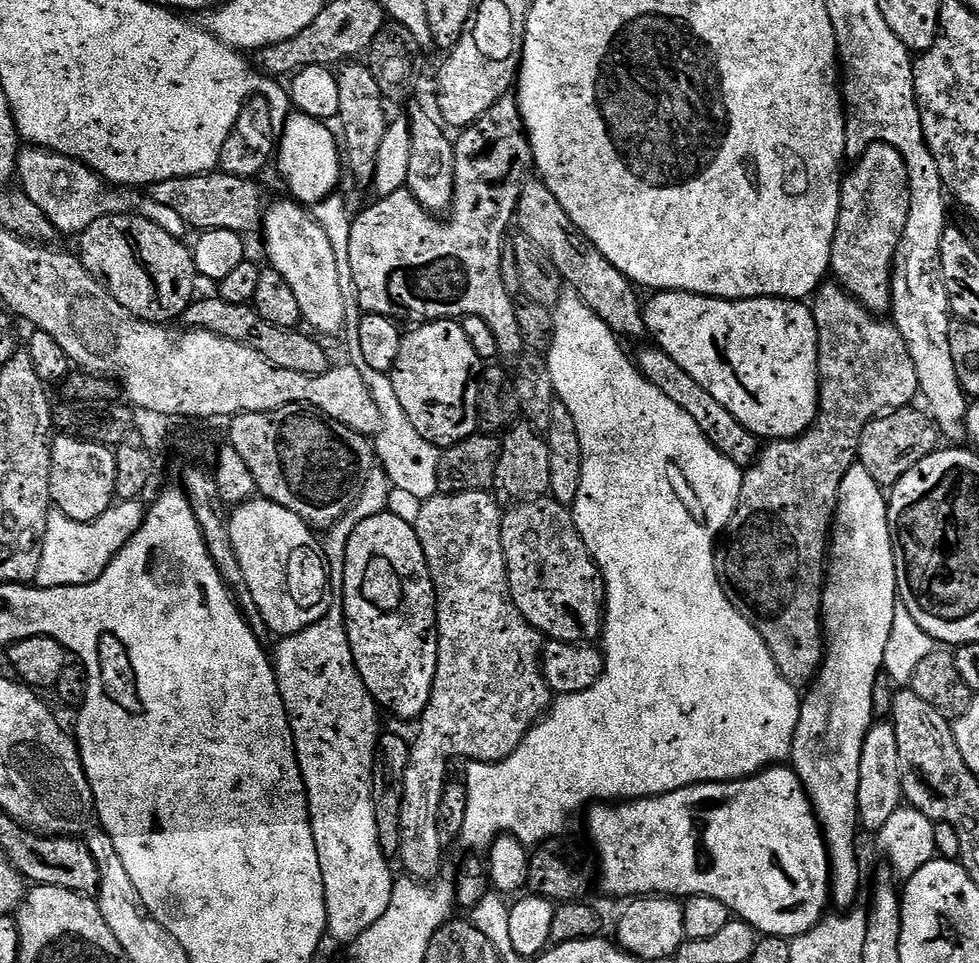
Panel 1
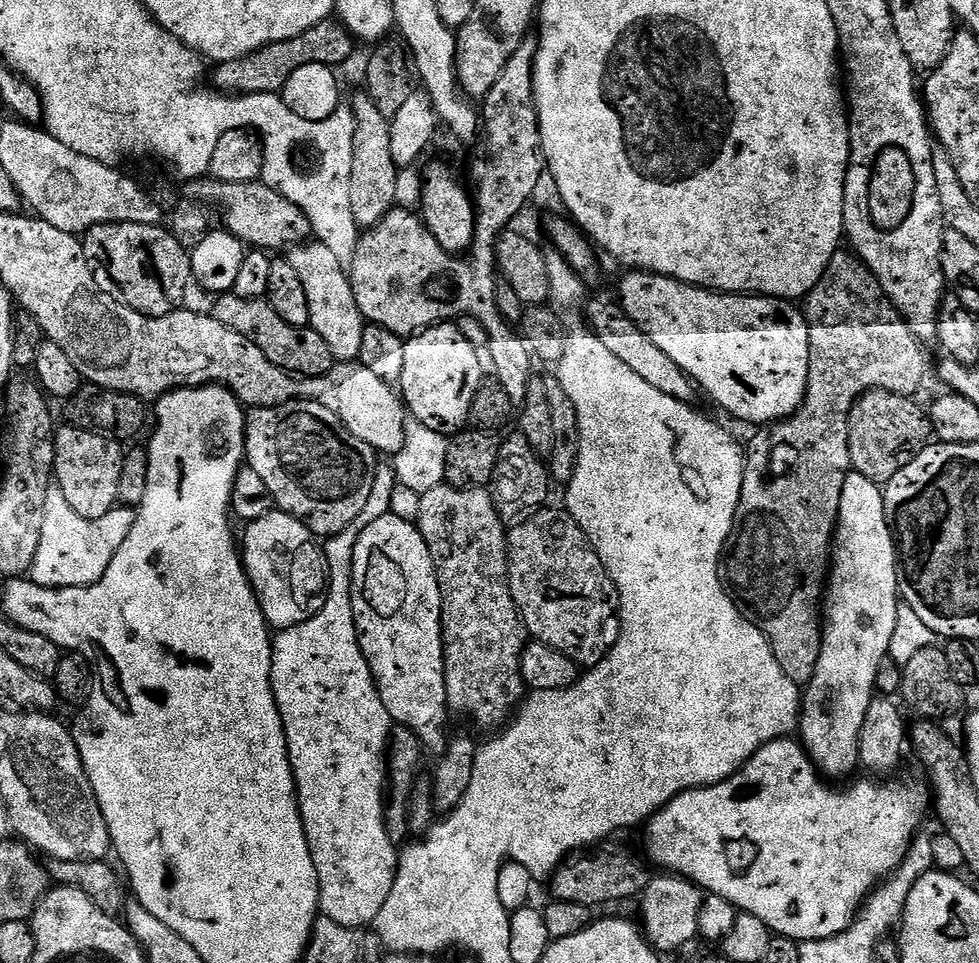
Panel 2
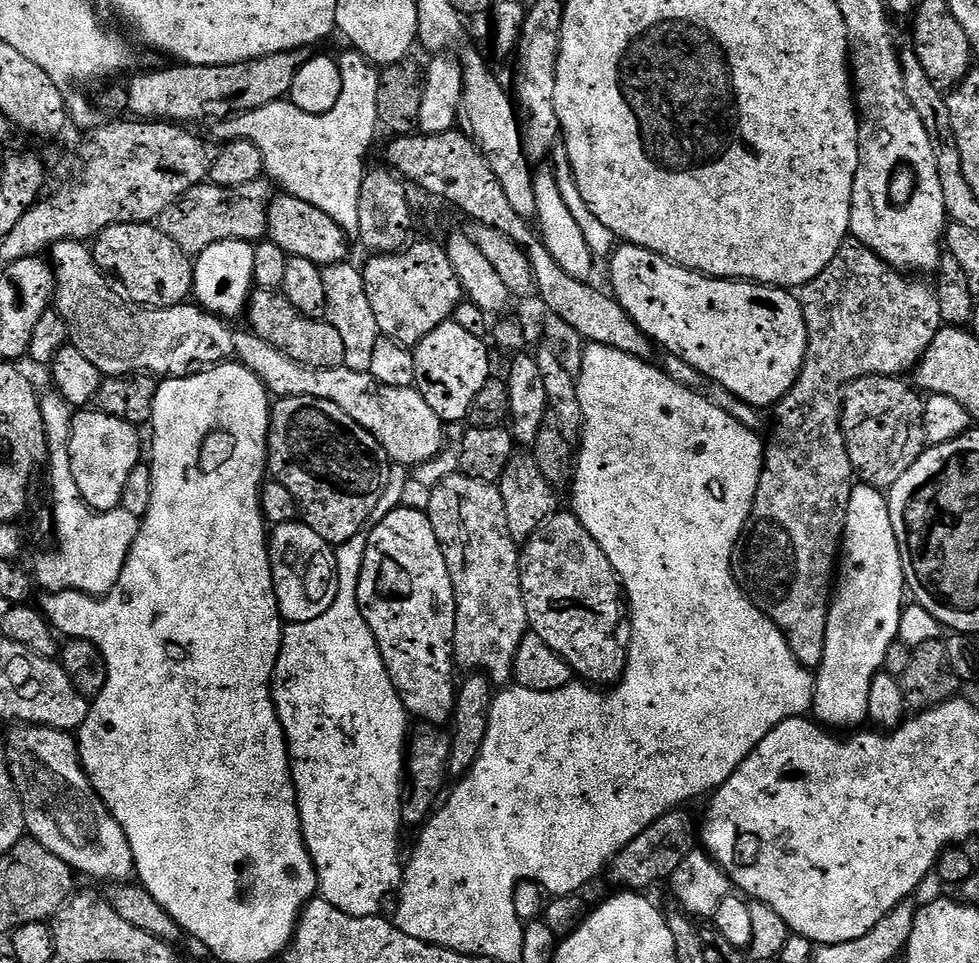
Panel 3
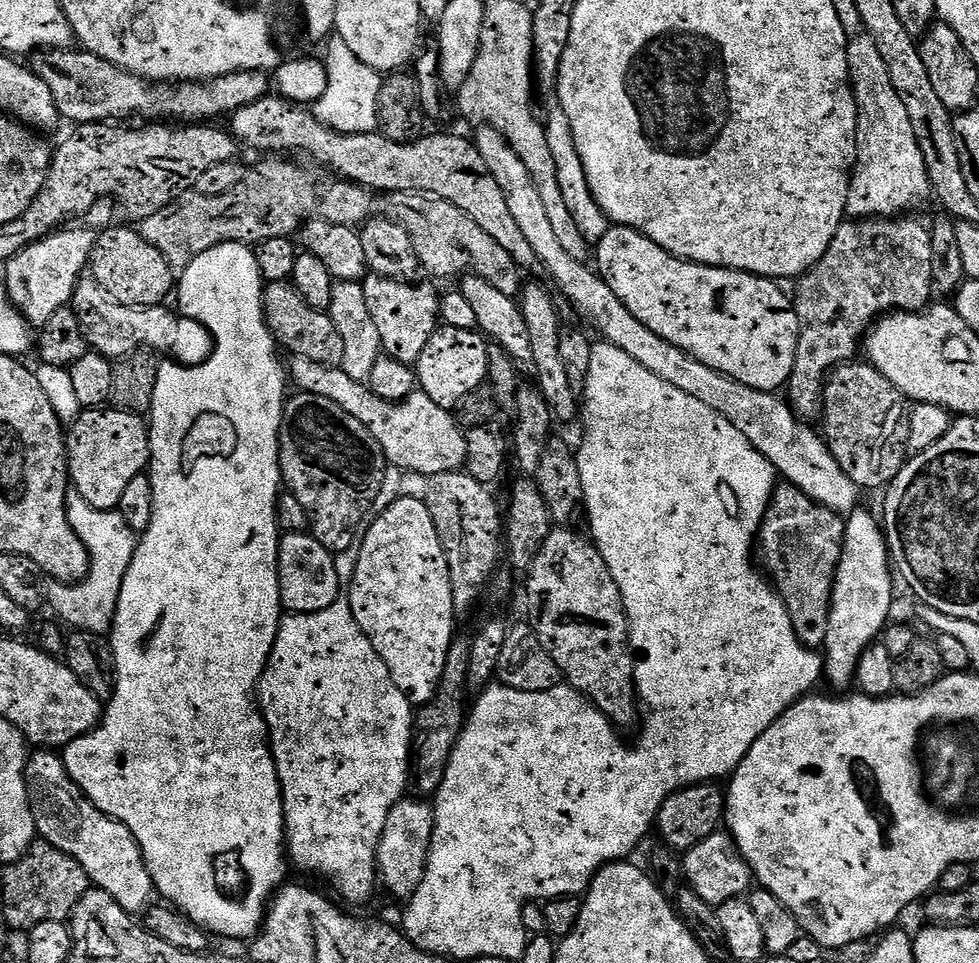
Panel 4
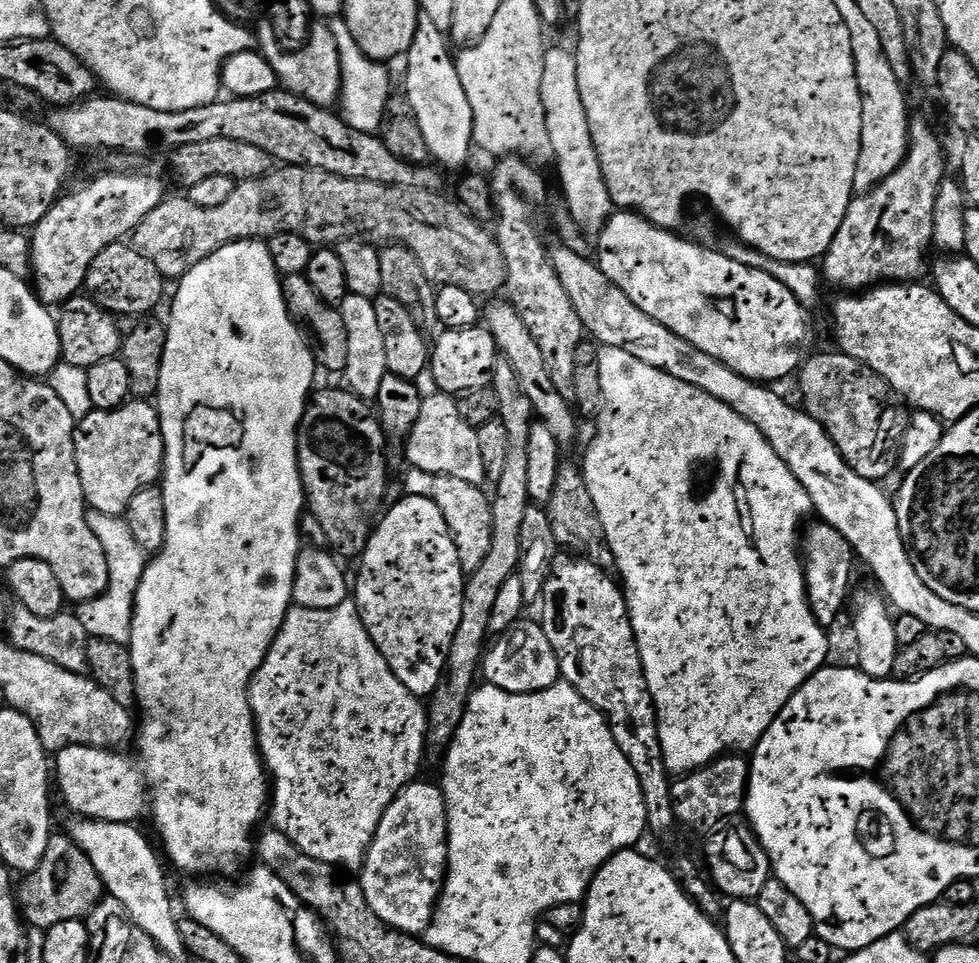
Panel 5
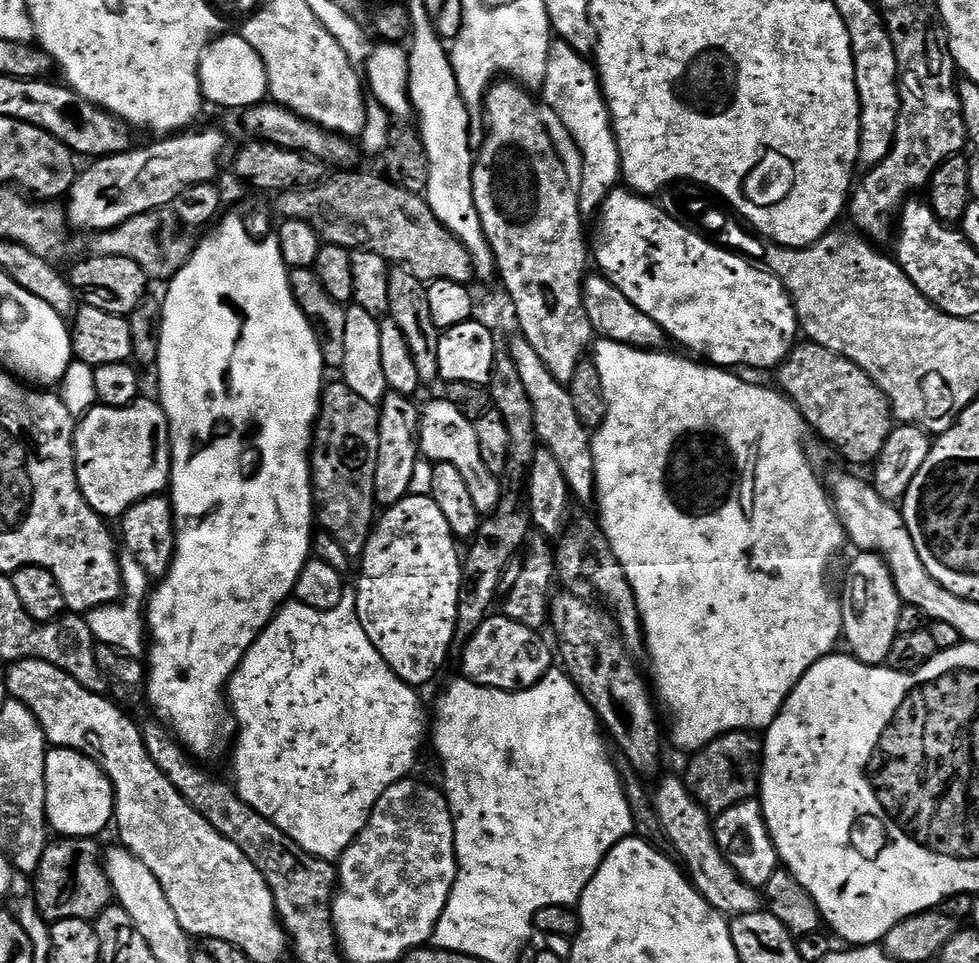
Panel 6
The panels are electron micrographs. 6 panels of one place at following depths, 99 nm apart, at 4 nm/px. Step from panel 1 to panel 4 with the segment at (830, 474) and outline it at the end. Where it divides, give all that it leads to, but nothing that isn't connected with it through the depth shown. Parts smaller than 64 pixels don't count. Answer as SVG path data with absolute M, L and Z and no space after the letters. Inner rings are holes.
M904 214L899 218L848 218L843 224L838 226L838 230L834 234L834 238L830 242L830 246L826 250L824 257L819 260L811 268L809 272L805 272L799 277L796 288L796 296L794 292L794 307L798 314L798 322L800 323L800 337L798 338L798 350L796 351L796 361L794 362L794 370L790 374L786 385L786 399L792 406L793 412L805 422L816 422L821 419L824 410L824 381L829 372L840 364L846 364L857 359L856 351L861 351L862 341L867 337L870 329L875 325L881 316L887 316L890 312L919 312L929 307L930 301L934 296L932 287L932 275L930 274L930 228L927 223L923 224L920 220L915 220L912 214ZM784 482L773 492L768 513L764 515L764 521L760 524L758 533L759 563L760 560L764 563L763 571L770 577L777 594L782 598L792 619L794 632L805 648L823 649L826 642L826 630L830 630L832 591L836 582L838 562L842 558L845 523L845 517L841 513L822 506L816 500L811 500L801 488Z

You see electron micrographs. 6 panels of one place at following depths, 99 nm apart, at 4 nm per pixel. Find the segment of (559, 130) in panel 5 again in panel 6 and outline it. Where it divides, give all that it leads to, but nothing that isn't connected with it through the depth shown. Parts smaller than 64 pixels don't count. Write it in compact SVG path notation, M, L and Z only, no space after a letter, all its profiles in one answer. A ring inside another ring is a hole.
M559 38L553 39L550 54L546 58L546 78L542 89L547 111L560 119L562 127L568 131L570 139L580 151L580 180L578 176L578 206L580 215L592 218L604 205L604 200L617 187L621 179L620 155L616 145L616 136L612 132L612 116L608 112L608 103L600 91L600 78L593 61L578 54L574 46Z

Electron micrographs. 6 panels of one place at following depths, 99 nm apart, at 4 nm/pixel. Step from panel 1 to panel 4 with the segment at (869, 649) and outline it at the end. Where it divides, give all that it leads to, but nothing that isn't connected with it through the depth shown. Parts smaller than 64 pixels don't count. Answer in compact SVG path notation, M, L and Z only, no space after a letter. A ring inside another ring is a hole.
M856 510L847 517L844 525L844 545L842 546L842 558L838 562L838 570L836 571L836 582L834 584L834 590L832 591L832 606L830 608L830 630L826 630L826 642L822 649L822 659L824 662L823 675L826 680L829 680L836 688L844 688L849 683L850 685L855 681L856 669L860 665L860 659L862 659L864 651L872 647L881 639L882 633L890 624L890 618L888 615L892 612L892 576L894 580L894 565L890 559L890 553L888 551L888 541L884 535L884 530L879 519L876 520L868 512L860 512Z

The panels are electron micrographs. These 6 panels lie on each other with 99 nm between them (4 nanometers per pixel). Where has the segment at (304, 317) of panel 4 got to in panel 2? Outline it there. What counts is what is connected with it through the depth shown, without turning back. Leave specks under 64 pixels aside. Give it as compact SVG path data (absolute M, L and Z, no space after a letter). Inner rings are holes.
M220 294L215 300L214 308L210 310L211 315L228 328L250 334L258 350L262 350L262 354L266 354L270 362L274 362L285 372L307 378L326 374L334 366L334 349L331 344L325 342L322 334L318 334L311 326L290 326L290 322L286 322L272 309L267 299L244 299L231 294Z

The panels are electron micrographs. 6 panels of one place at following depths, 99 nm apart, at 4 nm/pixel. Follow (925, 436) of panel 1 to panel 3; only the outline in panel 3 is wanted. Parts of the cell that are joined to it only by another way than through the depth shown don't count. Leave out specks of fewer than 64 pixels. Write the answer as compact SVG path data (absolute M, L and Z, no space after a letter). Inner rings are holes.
M895 375L862 377L847 385L842 393L840 428L844 432L844 449L848 451L848 462L852 465L853 473L873 488L891 488L894 482L898 482L898 478L902 478L902 474L906 474L906 470L910 470L910 466L914 466L926 447L922 396L915 387L908 388L906 380Z

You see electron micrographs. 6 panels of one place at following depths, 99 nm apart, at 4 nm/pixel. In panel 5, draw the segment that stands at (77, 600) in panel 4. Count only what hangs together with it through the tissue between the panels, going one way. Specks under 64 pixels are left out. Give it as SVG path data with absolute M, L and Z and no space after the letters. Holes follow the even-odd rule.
M89 511L88 521L90 530L94 530L94 534L98 534L98 542L102 542L102 550L106 550L108 588L100 596L83 601L79 605L78 615L89 637L110 638L110 642L127 645L132 633L132 606L136 601L136 590L144 573L146 554L142 546L138 546L138 538L134 538L123 516Z

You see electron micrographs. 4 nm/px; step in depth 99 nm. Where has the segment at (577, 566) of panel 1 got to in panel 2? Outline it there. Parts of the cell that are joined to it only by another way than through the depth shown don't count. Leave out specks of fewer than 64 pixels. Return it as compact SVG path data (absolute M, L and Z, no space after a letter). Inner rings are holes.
M545 507L543 510L537 510L531 513L527 518L521 519L515 525L516 528L507 533L508 538L508 563L510 565L510 575L508 584L512 587L512 598L516 601L516 606L520 610L520 618L524 621L524 627L529 637L535 638L539 643L547 644L549 648L558 650L562 654L566 654L578 666L591 670L596 665L604 661L604 657L608 655L609 650L614 647L616 640L620 636L619 623L614 622L618 616L618 596L615 584L608 576L608 572L604 569L604 563L601 562L599 554L592 549L592 543L588 540L588 536L574 522L574 518L568 515L567 511L556 508Z

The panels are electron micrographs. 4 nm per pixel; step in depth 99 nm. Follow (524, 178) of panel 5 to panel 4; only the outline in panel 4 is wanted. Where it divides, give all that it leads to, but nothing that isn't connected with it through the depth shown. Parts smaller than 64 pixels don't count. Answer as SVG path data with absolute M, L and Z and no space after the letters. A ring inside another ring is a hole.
M525 283L522 288L522 295L518 300L519 306L526 318L526 330L530 330L530 338L534 346L534 358L532 364L536 368L535 381L538 389L543 394L553 417L564 424L568 424L572 419L579 417L582 412L581 401L574 394L570 386L570 378L566 378L566 369L562 367L562 353L560 346L560 312L556 309L556 300L540 284Z

